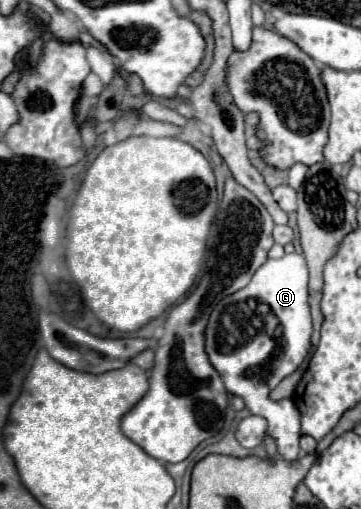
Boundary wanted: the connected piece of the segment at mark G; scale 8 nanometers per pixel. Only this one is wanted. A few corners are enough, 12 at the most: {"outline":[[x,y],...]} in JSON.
{"outline":[[266,260],[212,310],[226,390],[300,458],[300,412],[268,394],[310,352],[308,268]]}

